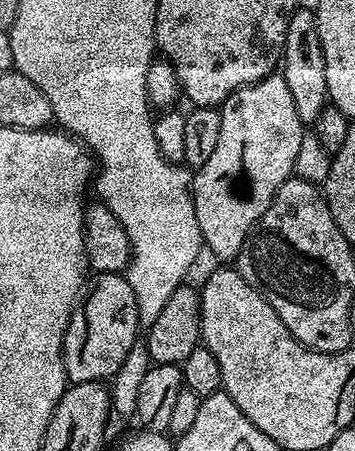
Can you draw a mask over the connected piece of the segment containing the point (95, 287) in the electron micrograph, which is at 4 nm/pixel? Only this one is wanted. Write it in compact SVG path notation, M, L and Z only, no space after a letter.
M96 273L94 277L86 283L63 337L63 363L71 384L114 379L125 356L136 346L139 330L141 334L137 300L126 277L122 273Z

